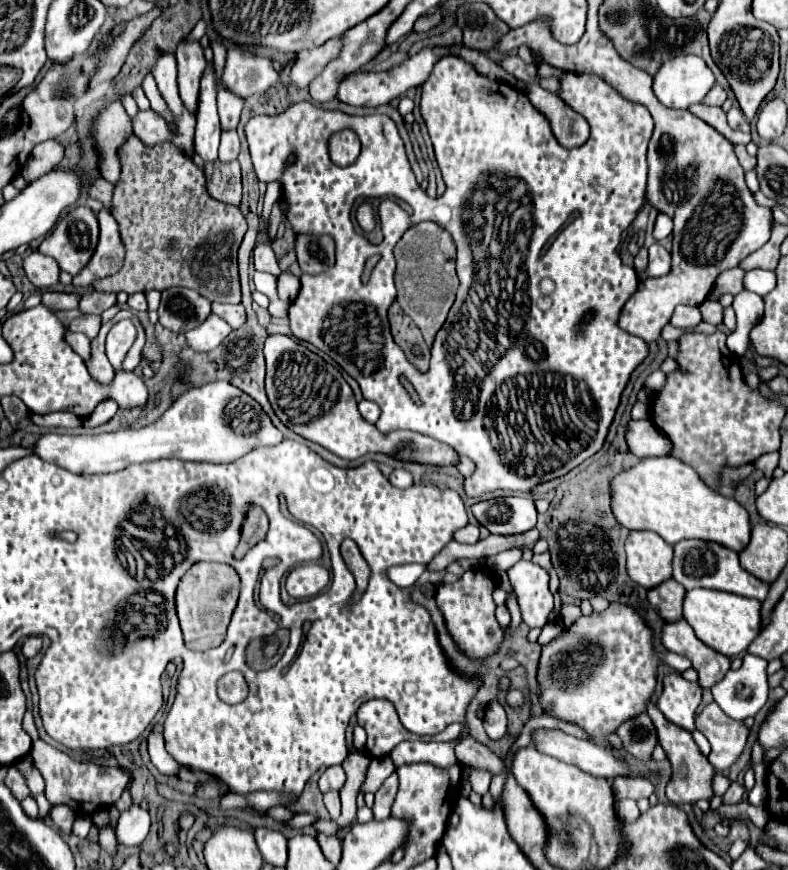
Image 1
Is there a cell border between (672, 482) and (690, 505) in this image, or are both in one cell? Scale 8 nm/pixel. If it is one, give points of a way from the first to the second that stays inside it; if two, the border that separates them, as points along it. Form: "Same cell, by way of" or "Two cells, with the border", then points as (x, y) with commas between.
Same cell, by way of (684, 495)

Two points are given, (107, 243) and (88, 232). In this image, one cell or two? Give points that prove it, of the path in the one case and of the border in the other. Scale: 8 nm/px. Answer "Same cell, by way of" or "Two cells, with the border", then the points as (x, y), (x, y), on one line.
Two cells, with the border (74, 277), (80, 273), (80, 270), (84, 269), (84, 266), (88, 265), (98, 245), (99, 224), (96, 213)

